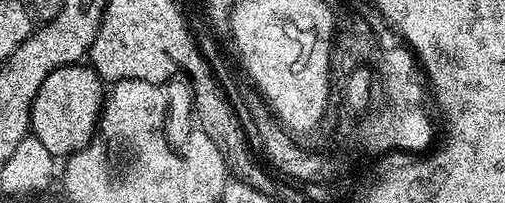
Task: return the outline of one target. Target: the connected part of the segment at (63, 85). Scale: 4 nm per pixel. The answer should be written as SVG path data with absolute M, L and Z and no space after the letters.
M76 64L57 68L57 72L45 76L45 84L41 84L33 100L30 133L56 156L70 156L78 150L86 150L92 145L94 138L91 137L97 134L104 101L105 83L94 66Z

